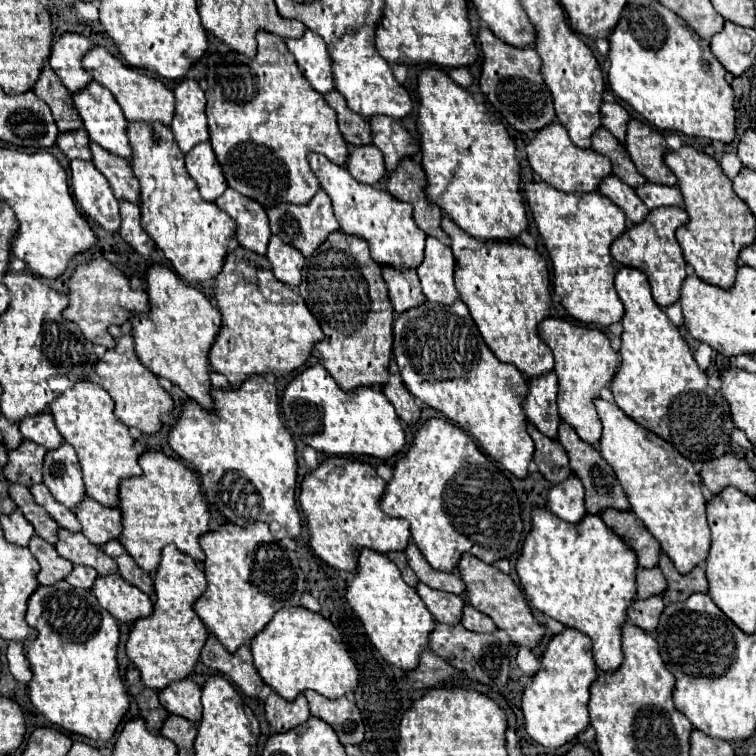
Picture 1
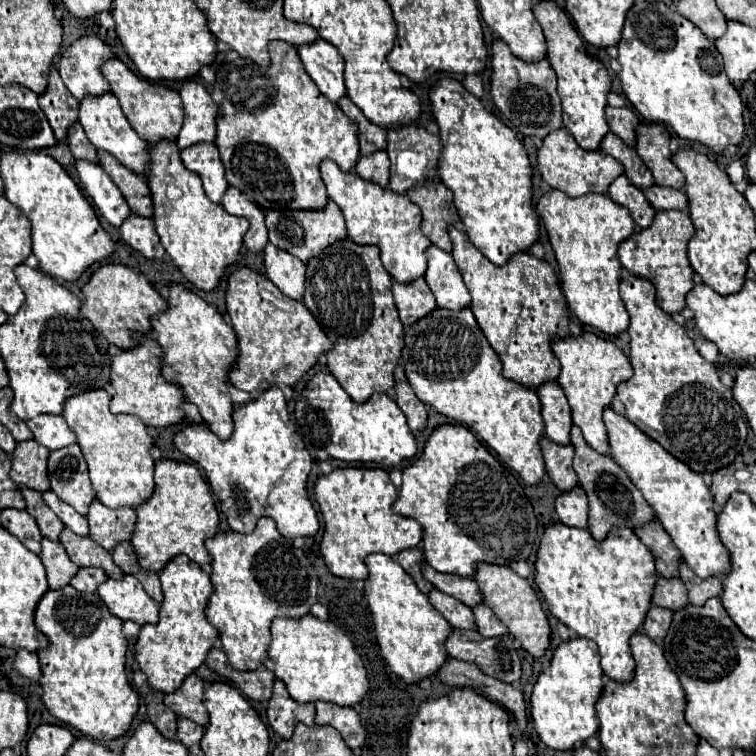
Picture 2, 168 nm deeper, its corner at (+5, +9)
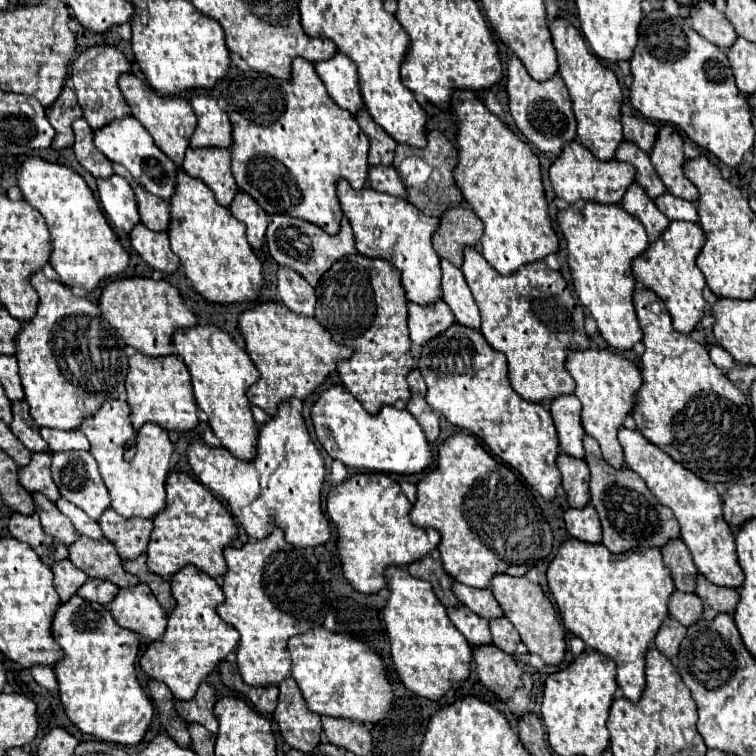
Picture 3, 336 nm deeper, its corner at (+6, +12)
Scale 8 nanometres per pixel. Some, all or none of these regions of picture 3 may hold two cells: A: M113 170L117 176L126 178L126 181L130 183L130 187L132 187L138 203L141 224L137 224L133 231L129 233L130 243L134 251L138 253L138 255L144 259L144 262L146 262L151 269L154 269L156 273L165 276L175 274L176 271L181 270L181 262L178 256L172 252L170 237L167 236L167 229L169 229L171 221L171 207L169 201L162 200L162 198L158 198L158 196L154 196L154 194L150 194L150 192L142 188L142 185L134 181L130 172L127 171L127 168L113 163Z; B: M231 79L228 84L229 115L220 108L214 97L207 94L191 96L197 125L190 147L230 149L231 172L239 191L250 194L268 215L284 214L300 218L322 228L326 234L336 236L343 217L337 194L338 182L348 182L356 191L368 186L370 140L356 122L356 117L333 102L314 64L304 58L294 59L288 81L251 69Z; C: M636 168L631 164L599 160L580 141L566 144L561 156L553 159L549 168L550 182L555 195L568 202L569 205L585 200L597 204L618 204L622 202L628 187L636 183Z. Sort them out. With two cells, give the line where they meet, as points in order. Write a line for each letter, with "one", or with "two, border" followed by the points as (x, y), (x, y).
A: two, border (141, 224), (143, 223), (154, 231), (166, 232)
B: two, border (229, 115), (232, 138), (230, 148)
C: one

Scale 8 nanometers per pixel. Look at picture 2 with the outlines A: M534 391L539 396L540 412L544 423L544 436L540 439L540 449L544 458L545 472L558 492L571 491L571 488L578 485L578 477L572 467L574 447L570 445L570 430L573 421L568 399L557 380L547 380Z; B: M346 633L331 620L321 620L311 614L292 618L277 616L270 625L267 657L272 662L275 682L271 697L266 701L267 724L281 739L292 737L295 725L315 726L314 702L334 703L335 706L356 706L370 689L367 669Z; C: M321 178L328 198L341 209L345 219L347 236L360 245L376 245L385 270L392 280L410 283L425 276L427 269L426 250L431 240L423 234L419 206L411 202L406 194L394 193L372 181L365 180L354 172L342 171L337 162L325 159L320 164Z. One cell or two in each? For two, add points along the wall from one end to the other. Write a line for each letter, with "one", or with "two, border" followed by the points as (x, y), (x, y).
A: two, border (544, 436), (559, 444), (569, 444)
B: two, border (275, 678), (278, 678), (284, 684), (287, 693), (296, 701), (313, 703)
C: one

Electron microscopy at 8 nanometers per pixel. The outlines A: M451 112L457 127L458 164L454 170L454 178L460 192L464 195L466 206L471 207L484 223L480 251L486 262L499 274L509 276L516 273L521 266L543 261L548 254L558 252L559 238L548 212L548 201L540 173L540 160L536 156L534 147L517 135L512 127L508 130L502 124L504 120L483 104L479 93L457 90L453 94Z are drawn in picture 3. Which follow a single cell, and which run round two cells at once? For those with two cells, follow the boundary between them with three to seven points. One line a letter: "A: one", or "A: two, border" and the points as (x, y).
A: one

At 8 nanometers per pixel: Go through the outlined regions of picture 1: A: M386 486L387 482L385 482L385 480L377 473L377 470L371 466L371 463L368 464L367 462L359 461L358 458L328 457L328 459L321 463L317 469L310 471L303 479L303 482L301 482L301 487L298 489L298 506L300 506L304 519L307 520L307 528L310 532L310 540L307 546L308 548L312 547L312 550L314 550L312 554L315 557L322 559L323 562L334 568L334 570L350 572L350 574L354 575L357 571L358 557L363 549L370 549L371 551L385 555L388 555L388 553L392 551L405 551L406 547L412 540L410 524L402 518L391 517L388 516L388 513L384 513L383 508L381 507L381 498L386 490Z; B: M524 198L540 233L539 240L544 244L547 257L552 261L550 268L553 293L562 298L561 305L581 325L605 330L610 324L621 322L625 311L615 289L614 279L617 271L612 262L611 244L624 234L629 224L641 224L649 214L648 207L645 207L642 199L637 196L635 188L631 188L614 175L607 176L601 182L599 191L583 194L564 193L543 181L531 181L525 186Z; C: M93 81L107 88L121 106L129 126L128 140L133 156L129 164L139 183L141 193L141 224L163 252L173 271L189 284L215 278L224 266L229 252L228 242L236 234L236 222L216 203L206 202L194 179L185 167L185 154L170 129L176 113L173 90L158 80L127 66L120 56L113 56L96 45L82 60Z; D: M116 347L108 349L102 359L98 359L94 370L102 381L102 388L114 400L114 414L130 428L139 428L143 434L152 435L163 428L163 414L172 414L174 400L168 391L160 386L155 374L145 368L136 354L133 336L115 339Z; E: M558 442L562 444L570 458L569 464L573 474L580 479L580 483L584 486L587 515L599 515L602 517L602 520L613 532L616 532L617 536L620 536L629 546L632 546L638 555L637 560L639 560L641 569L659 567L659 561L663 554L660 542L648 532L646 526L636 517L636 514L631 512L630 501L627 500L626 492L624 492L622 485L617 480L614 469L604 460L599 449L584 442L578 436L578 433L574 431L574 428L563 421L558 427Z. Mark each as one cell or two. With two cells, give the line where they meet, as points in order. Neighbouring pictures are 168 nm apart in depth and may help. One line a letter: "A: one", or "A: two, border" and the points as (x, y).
A: one
B: two, border (598, 192), (611, 199), (622, 210), (628, 224)
C: two, border (128, 122), (157, 121), (169, 127)
D: one
E: two, border (630, 511), (607, 508), (599, 515)

